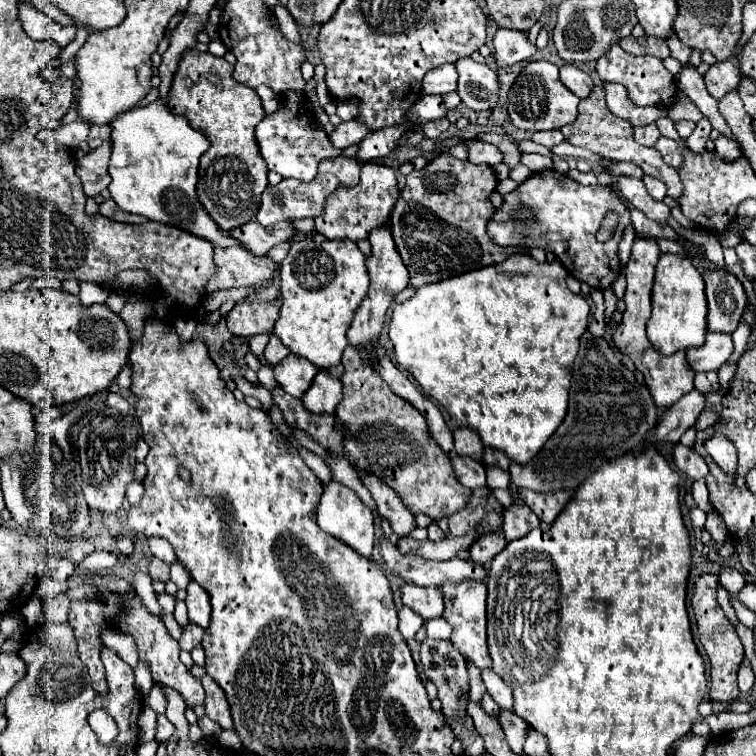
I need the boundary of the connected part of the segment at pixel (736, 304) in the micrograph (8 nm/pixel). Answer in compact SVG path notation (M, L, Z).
M724 271L704 273L710 333L734 333L746 307L746 293L736 275Z

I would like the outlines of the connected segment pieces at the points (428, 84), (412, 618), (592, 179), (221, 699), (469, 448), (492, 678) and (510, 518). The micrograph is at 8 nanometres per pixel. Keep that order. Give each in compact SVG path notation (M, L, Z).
M446 63L440 67L434 67L428 71L422 79L422 93L432 93L432 95L444 95L456 91L456 67Z
M402 607L400 611L398 611L398 617L400 617L400 631L402 631L402 635L406 637L406 639L412 639L414 635L416 635L416 631L422 627L422 623L424 623L424 619L420 619L410 607Z
M573 169L568 172L568 176L574 181L585 186L597 185L597 178L592 172L583 173L578 169Z
M204 675L202 677L202 687L206 691L206 701L204 701L204 709L206 709L206 715L216 721L222 729L234 729L234 723L232 723L232 717L230 717L230 711L228 711L228 701L226 701L226 695L224 691L218 687L218 683Z
M464 427L464 429L456 429L454 431L454 445L456 445L456 453L462 455L462 457L470 457L470 459L476 459L476 461L484 461L482 459L482 451L484 451L484 445L480 441L480 437L476 435L476 431Z
M482 669L482 681L486 685L486 691L498 703L498 707L512 709L512 691L492 669Z
M512 505L512 507L504 509L502 531L504 531L506 541L520 539L520 537L528 535L528 531L534 529L534 527L538 527L538 525L540 525L540 519L526 505Z

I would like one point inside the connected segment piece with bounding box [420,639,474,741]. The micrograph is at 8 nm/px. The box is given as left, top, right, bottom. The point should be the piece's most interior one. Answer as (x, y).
(444, 666)

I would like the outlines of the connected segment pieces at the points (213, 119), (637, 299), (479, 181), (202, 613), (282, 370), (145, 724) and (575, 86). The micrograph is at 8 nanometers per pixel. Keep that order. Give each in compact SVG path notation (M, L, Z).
M188 49L182 53L178 71L168 93L168 107L184 115L188 123L210 139L210 149L200 157L198 169L198 199L212 221L222 231L232 231L256 219L260 197L268 187L268 167L260 159L254 141L254 129L264 119L266 111L256 91L238 83L232 77L234 65L224 57Z
M636 239L634 241L632 257L630 257L628 265L622 269L626 275L626 281L628 281L626 295L624 295L626 309L622 313L622 323L612 333L612 343L622 355L630 357L630 361L636 365L636 369L644 375L644 383L650 389L650 395L656 401L656 405L666 409L672 403L676 403L682 395L686 395L694 389L694 385L692 385L694 373L690 371L690 367L686 363L684 353L674 353L674 355L666 357L656 347L652 347L652 343L646 337L646 321L650 317L650 291L652 291L654 267L658 263L658 257L660 257L660 249L656 245L656 239Z
M440 155L432 163L428 163L426 169L420 169L420 171L416 169L406 177L406 187L402 189L400 199L396 201L390 223L392 223L392 235L396 241L398 253L410 271L410 285L414 289L472 271L472 269L480 269L484 265L506 261L510 255L518 251L516 247L494 245L486 233L486 223L494 213L494 207L488 201L488 195L494 191L494 187L496 187L496 175L492 167L460 161L450 155Z
M194 581L188 583L186 587L186 607L188 607L188 617L190 623L196 623L200 627L208 627L210 623L210 603L208 603L208 593Z
M292 353L274 367L274 379L278 381L278 385L296 399L300 399L308 391L316 373L318 369L312 367L312 363L296 359Z
M146 707L146 709L140 713L138 727L140 727L140 743L154 741L154 735L156 735L156 713Z
M564 65L564 67L560 67L560 81L562 81L574 95L588 95L588 91L592 91L592 87L594 87L590 75L584 73L582 69L574 67L574 65Z

